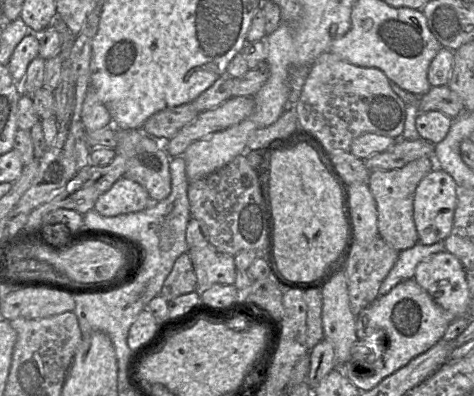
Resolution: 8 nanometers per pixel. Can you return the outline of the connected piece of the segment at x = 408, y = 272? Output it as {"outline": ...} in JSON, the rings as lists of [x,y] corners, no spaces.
{"outline":[[[444,240],[432,245],[424,245],[417,243],[413,247],[403,250],[399,253],[399,257],[383,280],[379,295],[383,296],[402,281],[413,279],[417,265],[432,254],[445,251]]]}

